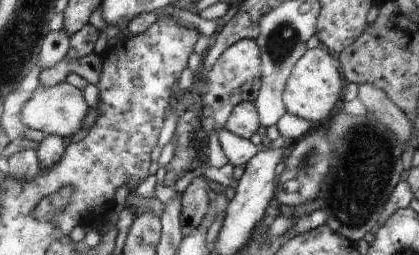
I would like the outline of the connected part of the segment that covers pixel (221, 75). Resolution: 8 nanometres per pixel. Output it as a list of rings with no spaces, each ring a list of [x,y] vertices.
[[[242,39],[232,44],[218,58],[218,62],[212,66],[212,70],[206,74],[202,84],[202,103],[214,114],[213,132],[216,133],[229,120],[233,109],[242,102],[254,102],[260,94],[262,82],[261,49],[258,48],[255,39]]]

